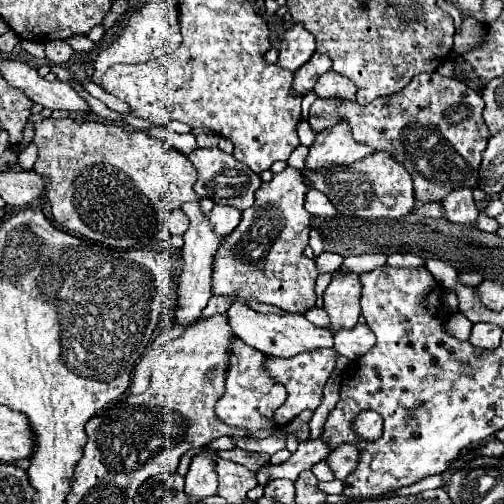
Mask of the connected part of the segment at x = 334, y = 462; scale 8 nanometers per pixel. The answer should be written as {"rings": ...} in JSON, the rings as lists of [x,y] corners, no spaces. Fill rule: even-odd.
{"rings":[[[345,442],[334,449],[334,454],[326,462],[338,480],[346,480],[346,476],[358,468],[360,450],[357,449],[356,445]]]}

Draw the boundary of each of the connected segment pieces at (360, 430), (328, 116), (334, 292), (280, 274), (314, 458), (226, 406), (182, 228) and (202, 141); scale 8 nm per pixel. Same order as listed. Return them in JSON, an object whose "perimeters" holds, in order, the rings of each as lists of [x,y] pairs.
{"perimeters":[[[[362,411],[354,419],[352,427],[358,437],[372,442],[382,435],[383,419],[374,411]]],[[[438,72],[420,74],[410,84],[384,98],[360,106],[350,100],[320,100],[310,106],[310,126],[314,132],[332,128],[338,120],[350,124],[352,138],[372,150],[388,152],[394,160],[404,164],[414,182],[416,200],[426,204],[444,200],[456,188],[474,188],[482,152],[488,142],[488,128],[482,120],[484,100],[468,84],[456,78],[444,78]]],[[[336,274],[324,292],[324,310],[330,316],[328,332],[336,334],[340,330],[350,330],[358,324],[360,316],[360,282],[358,274]]],[[[288,166],[280,174],[274,174],[270,182],[262,182],[254,206],[242,212],[238,228],[220,242],[212,270],[212,296],[246,304],[248,300],[258,300],[292,314],[304,314],[316,302],[314,282],[318,270],[314,260],[304,256],[310,232],[304,196],[306,184],[296,168]]],[[[318,438],[318,440],[308,440],[308,442],[302,442],[298,446],[298,450],[282,464],[266,464],[262,468],[256,470],[256,480],[258,484],[266,484],[274,478],[288,478],[288,480],[296,480],[298,474],[302,470],[310,470],[316,462],[328,458],[330,454],[330,448]]],[[[232,338],[230,354],[228,354],[228,376],[226,376],[226,390],[216,402],[216,414],[222,422],[238,428],[246,428],[254,438],[270,436],[276,426],[272,424],[272,414],[278,406],[286,400],[286,388],[272,380],[262,368],[262,352],[248,348],[240,338]]],[[[172,210],[170,216],[164,222],[164,228],[170,234],[180,234],[182,236],[188,230],[188,224],[190,224],[190,220],[188,220],[188,216],[182,210]]],[[[195,128],[191,133],[196,136],[199,148],[213,148],[219,144],[220,136],[206,128]]]]}

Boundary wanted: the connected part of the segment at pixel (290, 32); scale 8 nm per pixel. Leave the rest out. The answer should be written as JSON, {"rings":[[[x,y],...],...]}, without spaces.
{"rings":[[[294,24],[286,30],[284,38],[282,38],[282,46],[280,46],[280,56],[276,66],[288,70],[288,72],[296,72],[302,64],[308,62],[308,58],[314,54],[316,44],[314,44],[314,36],[300,24]]]}

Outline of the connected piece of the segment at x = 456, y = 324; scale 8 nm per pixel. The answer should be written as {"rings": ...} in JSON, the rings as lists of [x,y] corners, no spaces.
{"rings":[[[452,314],[446,322],[444,322],[444,330],[458,338],[458,340],[468,340],[470,330],[472,330],[472,322],[468,318],[464,318],[462,314]]]}

